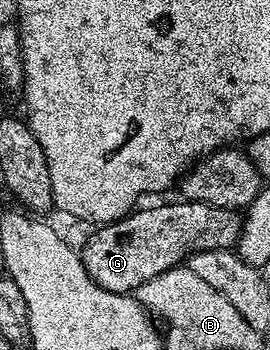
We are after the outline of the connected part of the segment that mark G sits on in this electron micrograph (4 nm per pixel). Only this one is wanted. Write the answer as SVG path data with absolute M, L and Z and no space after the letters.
M178 201L148 210L139 208L116 222L100 225L81 251L87 275L109 292L131 294L155 276L186 263L193 254L238 247L243 231L240 211L204 202Z

